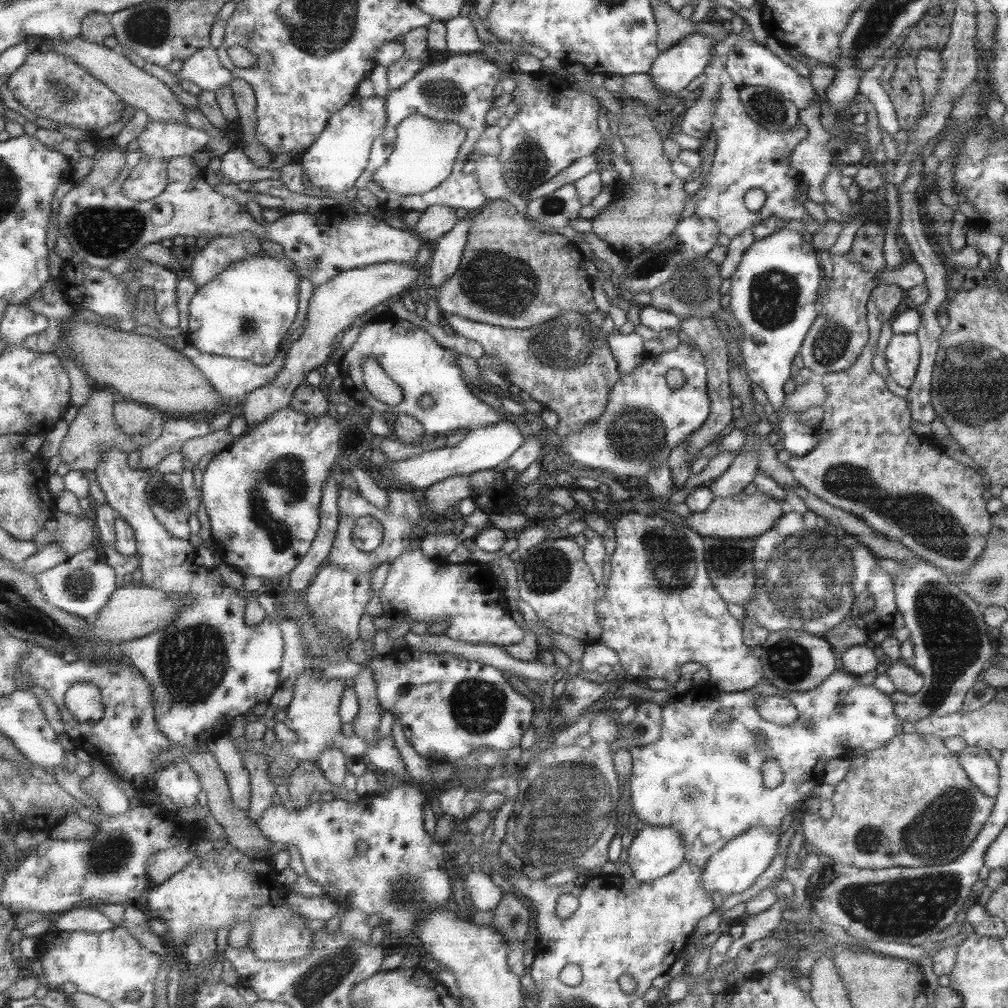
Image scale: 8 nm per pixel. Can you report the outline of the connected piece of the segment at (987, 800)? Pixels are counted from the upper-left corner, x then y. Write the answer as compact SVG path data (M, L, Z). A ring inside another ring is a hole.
M901 733L894 736L885 746L874 751L867 751L866 754L862 754L862 756L858 755L857 758L851 760L850 769L846 772L846 776L834 787L835 790L831 796L831 801L834 806L832 818L825 820L820 817L812 817L806 812L802 821L804 840L807 838L808 844L816 850L817 854L822 853L824 856L828 856L828 858L834 860L835 863L870 870L892 867L916 868L923 866L940 866L958 859L958 857L970 847L970 844L974 842L982 826L988 821L995 801L994 798L986 796L986 794L980 792L980 790L972 784L972 781L959 764L957 754L950 752L950 750L946 748L943 739L930 734Z

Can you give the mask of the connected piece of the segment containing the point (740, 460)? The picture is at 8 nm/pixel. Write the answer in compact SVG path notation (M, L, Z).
M740 452L736 459L730 463L724 474L714 479L710 484L710 491L715 497L728 497L739 493L758 474L758 454L756 452Z

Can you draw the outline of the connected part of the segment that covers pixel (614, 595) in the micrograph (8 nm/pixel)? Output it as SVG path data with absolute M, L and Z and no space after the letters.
M616 511L614 520L616 548L610 555L608 582L596 602L596 615L602 625L599 640L618 653L618 664L634 678L666 680L674 687L681 678L679 670L688 662L698 662L709 673L708 686L721 693L747 692L763 678L760 657L752 654L744 643L741 622L728 612L727 603L716 592L708 576L703 537L661 516L646 516L637 512Z

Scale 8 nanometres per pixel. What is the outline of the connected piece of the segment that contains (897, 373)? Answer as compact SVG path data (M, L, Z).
M896 334L886 351L886 364L890 378L904 388L910 388L918 372L921 349L915 334Z

